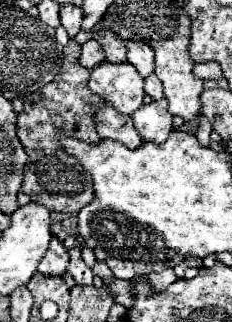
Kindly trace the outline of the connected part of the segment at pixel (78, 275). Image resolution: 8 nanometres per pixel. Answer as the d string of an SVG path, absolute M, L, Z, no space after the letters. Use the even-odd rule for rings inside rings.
M68 236L64 240L64 246L68 250L68 256L70 256L70 264L68 264L68 274L76 280L76 284L82 284L82 286L88 286L92 284L92 270L86 266L86 262L82 260L82 254L80 254L80 248L78 248L78 240L74 236Z

